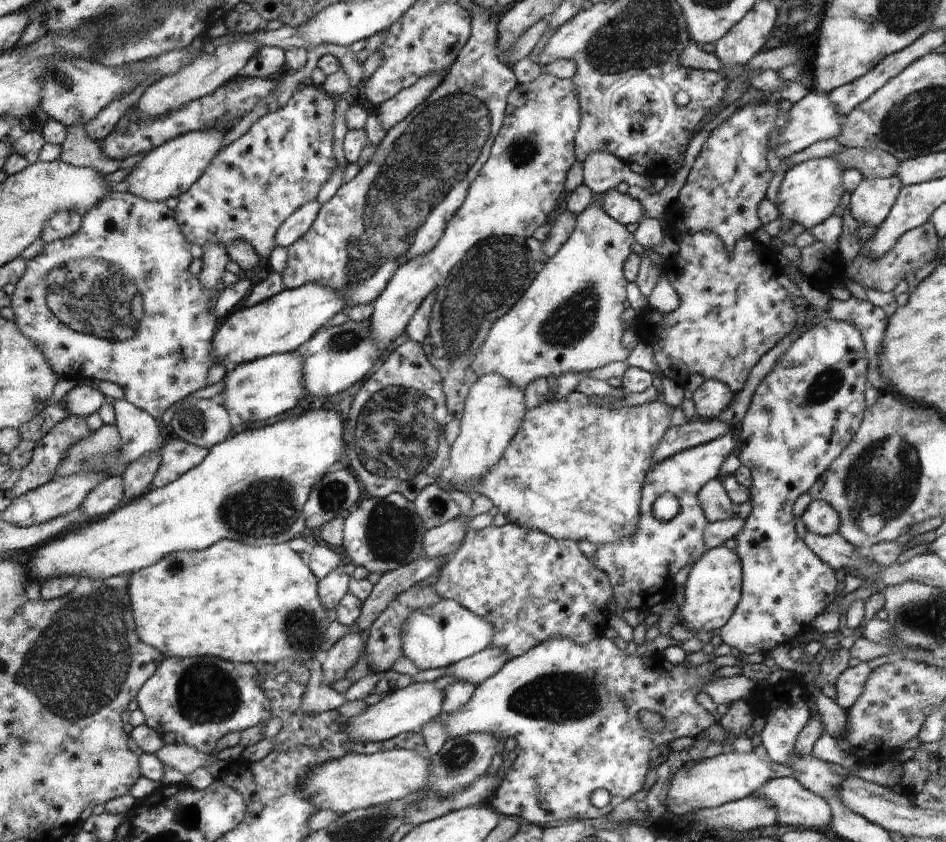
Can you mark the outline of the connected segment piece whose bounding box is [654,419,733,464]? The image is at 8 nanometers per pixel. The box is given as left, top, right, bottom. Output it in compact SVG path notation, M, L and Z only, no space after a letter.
M688 419L683 426L670 427L665 438L658 444L654 464L701 444L716 440L724 436L733 427L726 420L692 420Z

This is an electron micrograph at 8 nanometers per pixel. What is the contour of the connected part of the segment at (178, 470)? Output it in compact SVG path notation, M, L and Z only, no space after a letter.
M172 434L162 450L161 471L158 472L153 488L164 488L180 480L187 472L204 463L210 451L211 448L192 444Z

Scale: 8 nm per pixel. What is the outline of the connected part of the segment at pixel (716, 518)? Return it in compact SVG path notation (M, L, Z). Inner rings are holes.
M709 480L701 491L701 507L709 522L726 522L737 515L733 504L720 480Z

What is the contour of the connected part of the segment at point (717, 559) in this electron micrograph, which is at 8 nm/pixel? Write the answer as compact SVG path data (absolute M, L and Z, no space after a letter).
M724 545L711 548L701 556L691 567L687 581L684 584L685 600L679 611L684 624L695 632L713 632L721 629L741 602L744 586L744 569L741 557L735 549L730 550Z

